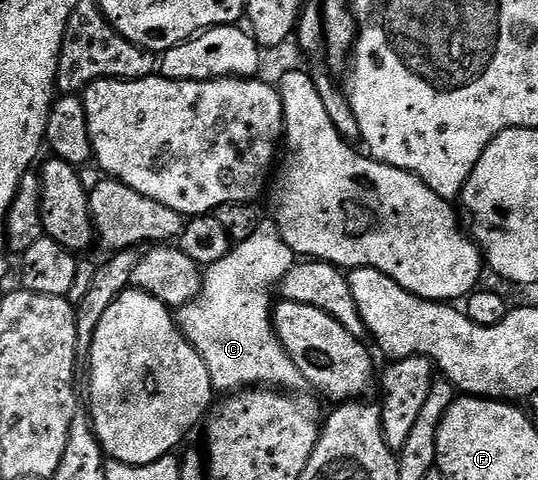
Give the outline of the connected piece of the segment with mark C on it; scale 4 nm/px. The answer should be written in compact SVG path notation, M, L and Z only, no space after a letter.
M260 226L252 234L252 238L234 244L230 253L220 258L220 262L209 265L204 272L202 293L183 308L177 309L178 328L186 341L198 351L204 366L208 366L212 386L219 393L233 394L255 386L269 386L274 390L289 390L298 394L301 393L298 392L301 388L307 387L304 374L296 370L296 362L292 362L274 330L272 300L266 297L270 292L270 284L281 285L282 279L290 273L295 263L294 251L284 242L278 229L273 226Z

